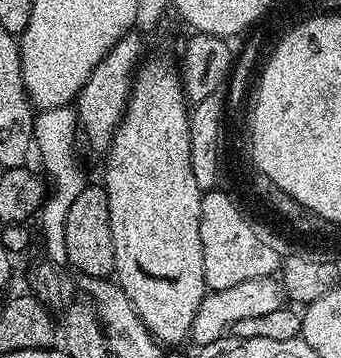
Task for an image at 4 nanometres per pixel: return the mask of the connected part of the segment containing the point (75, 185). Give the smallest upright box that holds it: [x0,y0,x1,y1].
[33,107,89,266]

